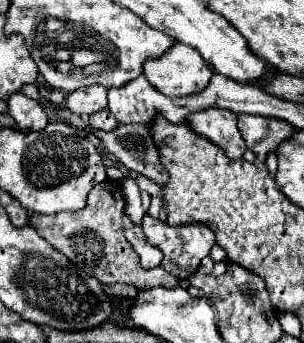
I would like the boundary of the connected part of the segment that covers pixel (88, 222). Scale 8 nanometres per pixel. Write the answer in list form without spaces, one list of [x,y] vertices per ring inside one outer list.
[[[105,180],[89,192],[87,206],[77,212],[59,212],[59,214],[31,214],[29,222],[37,228],[37,232],[49,240],[57,250],[61,250],[73,264],[81,266],[85,272],[95,276],[101,284],[133,284],[139,290],[154,288],[157,286],[185,286],[187,282],[177,280],[169,272],[165,272],[161,266],[153,270],[143,270],[139,264],[139,254],[133,250],[133,246],[127,242],[123,234],[123,206],[125,198],[121,194],[121,188],[117,182]]]

